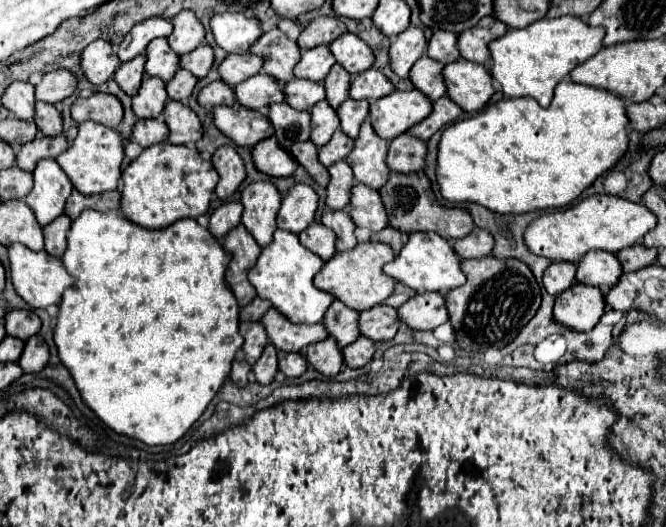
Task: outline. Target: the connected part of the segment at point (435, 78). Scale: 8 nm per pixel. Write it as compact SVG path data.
M423 55L411 71L411 81L415 83L415 87L419 91L423 91L425 95L429 95L429 99L439 99L443 95L447 95L447 87L445 87L445 79L443 79L443 63L437 63L437 59L431 59L427 55Z

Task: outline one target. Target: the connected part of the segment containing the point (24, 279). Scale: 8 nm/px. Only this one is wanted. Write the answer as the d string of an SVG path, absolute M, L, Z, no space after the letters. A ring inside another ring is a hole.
M13 243L9 247L9 261L11 261L11 281L15 285L15 291L35 309L61 303L63 291L75 283L73 275L67 273L59 257L47 255L47 251L31 251L23 243Z

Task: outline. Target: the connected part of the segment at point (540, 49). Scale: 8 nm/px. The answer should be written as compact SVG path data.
M573 15L557 19L545 17L523 29L509 29L489 45L493 59L491 75L505 97L533 97L541 107L547 107L553 99L555 85L563 81L573 67L593 57L603 47L603 37L603 27L591 27Z

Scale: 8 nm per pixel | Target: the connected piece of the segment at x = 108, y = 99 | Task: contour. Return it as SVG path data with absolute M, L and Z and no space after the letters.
M93 93L91 97L79 97L73 103L71 115L77 123L91 119L107 127L117 127L123 119L123 105L111 93Z

